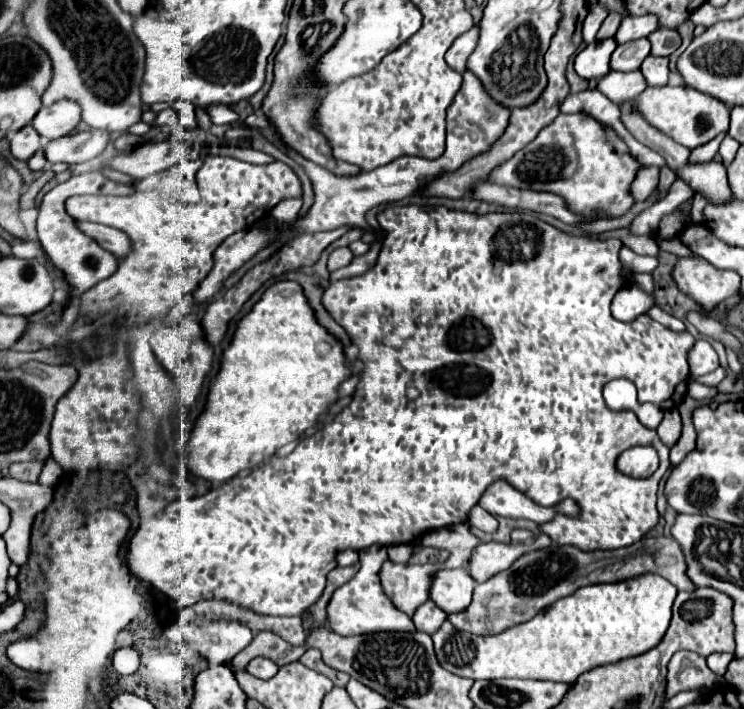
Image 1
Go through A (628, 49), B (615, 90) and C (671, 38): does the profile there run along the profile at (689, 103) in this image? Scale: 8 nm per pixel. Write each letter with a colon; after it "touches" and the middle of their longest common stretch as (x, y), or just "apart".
A: apart
B: touches (639, 95)
C: apart

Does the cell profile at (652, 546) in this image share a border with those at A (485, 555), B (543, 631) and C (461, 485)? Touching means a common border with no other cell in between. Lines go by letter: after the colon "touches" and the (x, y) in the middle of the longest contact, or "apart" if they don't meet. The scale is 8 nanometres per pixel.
A: touches (520, 557)
B: touches (589, 585)
C: touches (597, 549)

